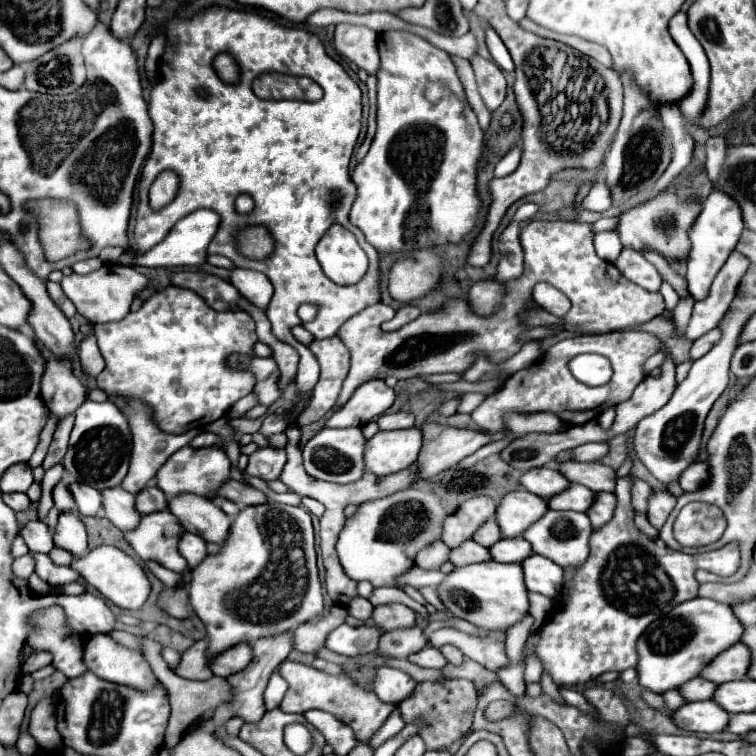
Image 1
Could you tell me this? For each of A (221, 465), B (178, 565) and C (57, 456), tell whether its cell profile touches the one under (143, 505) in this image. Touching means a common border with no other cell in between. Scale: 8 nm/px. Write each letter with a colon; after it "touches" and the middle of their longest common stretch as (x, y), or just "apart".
A: touches (160, 489)
B: touches (154, 512)
C: apart

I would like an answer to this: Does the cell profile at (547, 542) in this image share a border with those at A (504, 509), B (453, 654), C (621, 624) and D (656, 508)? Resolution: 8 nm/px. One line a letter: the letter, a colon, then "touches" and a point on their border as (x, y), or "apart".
A: touches (532, 523)
B: apart
C: touches (588, 552)
D: apart

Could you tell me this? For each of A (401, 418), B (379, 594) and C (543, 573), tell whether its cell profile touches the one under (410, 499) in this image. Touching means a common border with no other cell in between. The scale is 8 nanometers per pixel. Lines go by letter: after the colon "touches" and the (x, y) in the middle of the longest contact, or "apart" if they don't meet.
A: apart
B: touches (384, 586)
C: apart

